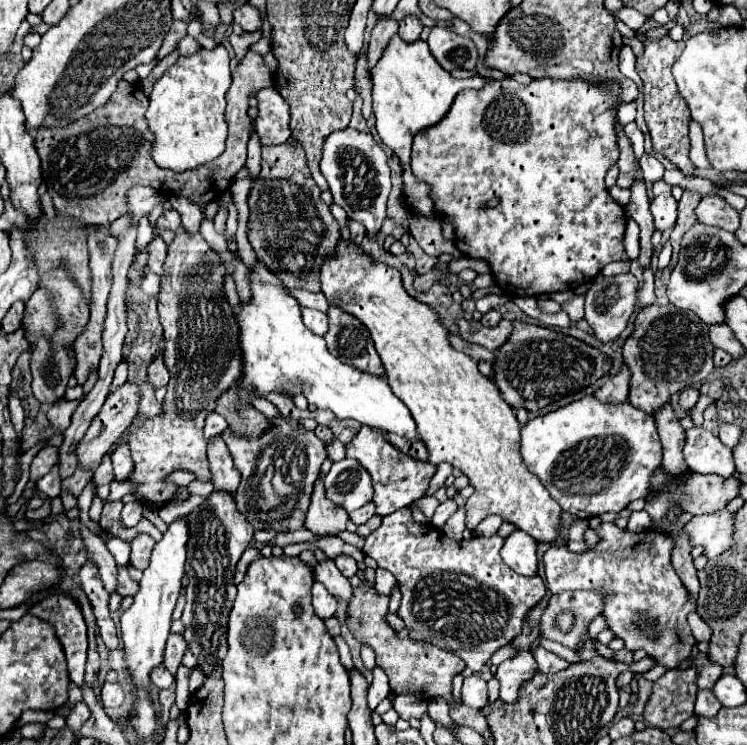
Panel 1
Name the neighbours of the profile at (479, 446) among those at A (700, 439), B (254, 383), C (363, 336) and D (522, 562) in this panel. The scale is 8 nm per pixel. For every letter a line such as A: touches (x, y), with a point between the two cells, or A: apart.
A: apart
B: touches (404, 405)
C: touches (368, 333)
D: touches (528, 534)

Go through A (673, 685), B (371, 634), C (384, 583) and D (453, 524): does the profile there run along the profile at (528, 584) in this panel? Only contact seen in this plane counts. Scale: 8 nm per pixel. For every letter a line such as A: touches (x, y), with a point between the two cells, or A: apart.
A: apart
B: touches (439, 647)
C: touches (392, 575)
D: touches (450, 537)

